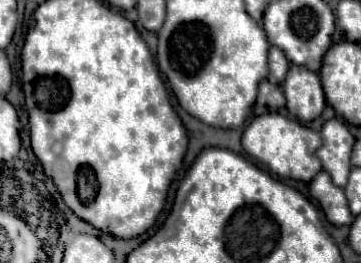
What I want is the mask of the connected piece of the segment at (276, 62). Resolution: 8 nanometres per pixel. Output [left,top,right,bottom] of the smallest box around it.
[269,47,289,85]

